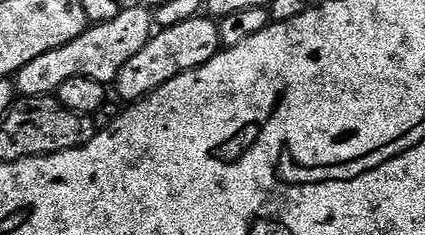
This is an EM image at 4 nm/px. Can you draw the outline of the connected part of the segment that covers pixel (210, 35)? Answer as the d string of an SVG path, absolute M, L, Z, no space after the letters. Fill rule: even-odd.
M197 16L180 24L174 24L173 27L157 29L152 39L142 48L142 52L138 52L138 56L122 64L114 83L117 94L115 97L124 104L138 102L147 94L162 88L162 84L174 80L174 76L205 66L215 54L220 53L221 49L220 27L208 16Z

